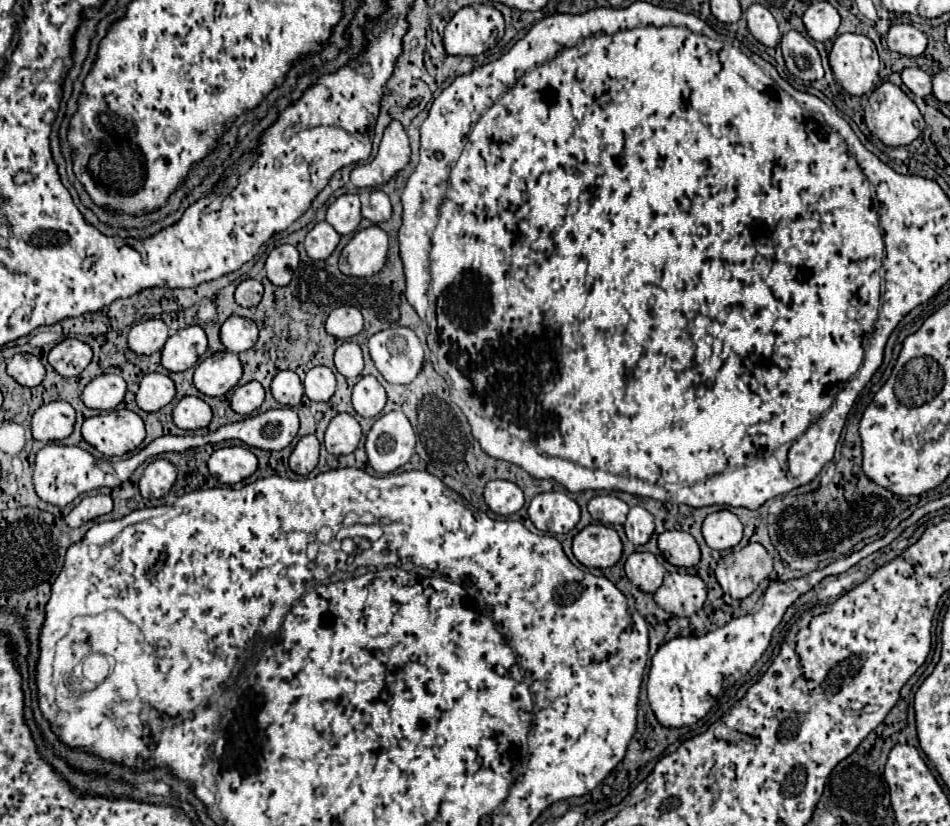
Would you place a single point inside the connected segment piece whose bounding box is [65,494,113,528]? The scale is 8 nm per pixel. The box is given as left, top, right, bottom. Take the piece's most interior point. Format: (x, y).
(91, 507)

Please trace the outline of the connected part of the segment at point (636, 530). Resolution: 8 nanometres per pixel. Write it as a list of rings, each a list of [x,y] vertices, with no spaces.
[[[633,506],[629,510],[627,522],[623,526],[625,526],[627,538],[633,544],[645,544],[651,538],[651,534],[653,534],[653,516],[645,508]]]

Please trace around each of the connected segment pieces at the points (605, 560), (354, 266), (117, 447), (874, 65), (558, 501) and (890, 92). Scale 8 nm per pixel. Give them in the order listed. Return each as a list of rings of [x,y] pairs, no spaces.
[[[589,524],[573,538],[573,554],[587,568],[615,566],[621,552],[621,538],[611,526]]]
[[[379,226],[357,232],[343,248],[339,270],[349,276],[373,276],[387,260],[387,234]]]
[[[111,410],[83,422],[83,440],[105,456],[125,456],[145,438],[143,420],[131,410]]]
[[[863,34],[837,36],[829,64],[835,80],[853,96],[863,96],[879,82],[879,54],[875,44]]]
[[[565,492],[537,494],[527,514],[537,530],[549,534],[567,534],[579,522],[579,506]]]
[[[883,82],[881,86],[877,86],[867,102],[867,110],[865,110],[865,122],[871,130],[871,134],[875,134],[885,146],[905,146],[909,142],[913,142],[925,128],[925,120],[919,112],[919,108],[915,106],[915,102],[895,84],[891,82]]]

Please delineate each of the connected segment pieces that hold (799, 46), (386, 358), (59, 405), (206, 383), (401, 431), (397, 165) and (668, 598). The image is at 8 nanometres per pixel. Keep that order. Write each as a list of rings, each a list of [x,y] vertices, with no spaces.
[[[791,30],[791,32],[783,34],[781,48],[783,48],[783,58],[787,64],[787,70],[793,76],[807,82],[821,80],[824,77],[819,52],[805,36]]]
[[[387,328],[369,338],[369,354],[389,384],[409,384],[423,364],[423,346],[409,328]]]
[[[51,402],[35,410],[31,420],[31,432],[35,440],[53,442],[63,440],[73,432],[75,410],[69,402]]]
[[[215,352],[207,356],[193,374],[195,388],[205,396],[223,396],[227,394],[241,378],[243,368],[235,352]]]
[[[403,412],[383,414],[369,430],[365,450],[369,466],[379,474],[389,474],[409,462],[415,450],[415,432]]]
[[[393,120],[383,132],[377,156],[365,164],[355,166],[351,172],[351,182],[357,188],[385,184],[409,162],[409,156],[411,146],[405,128],[401,128],[401,124]]]
[[[667,574],[655,602],[673,616],[693,616],[707,600],[707,584],[693,574]]]

